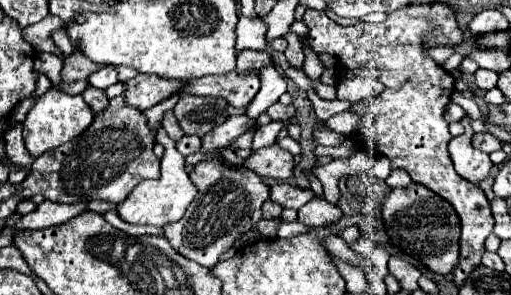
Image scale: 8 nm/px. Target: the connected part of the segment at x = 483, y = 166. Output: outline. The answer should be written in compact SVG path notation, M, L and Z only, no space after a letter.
M465 115L460 122L465 126L465 135L451 139L449 155L451 155L453 163L455 163L455 171L463 179L467 179L471 183L479 183L489 175L493 163L491 163L487 153L475 149L471 145L471 136L474 134L471 127L472 119Z

